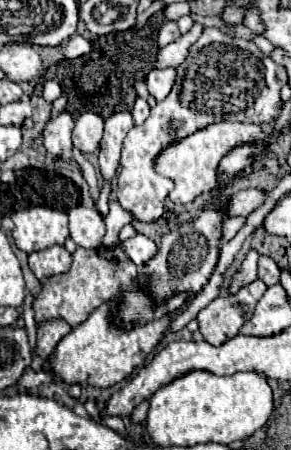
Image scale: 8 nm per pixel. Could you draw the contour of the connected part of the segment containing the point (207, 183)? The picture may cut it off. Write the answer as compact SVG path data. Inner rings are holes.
M220 121L202 131L196 131L194 135L174 143L174 147L168 147L166 151L162 151L162 155L158 157L158 173L174 179L174 183L176 183L176 187L168 195L170 201L176 205L186 205L186 203L194 201L198 195L210 193L212 189L216 189L222 183L220 173L218 173L218 165L220 165L222 157L228 155L234 147L244 145L244 143L266 145L266 135L262 133L262 129L258 125L252 125L252 123Z

